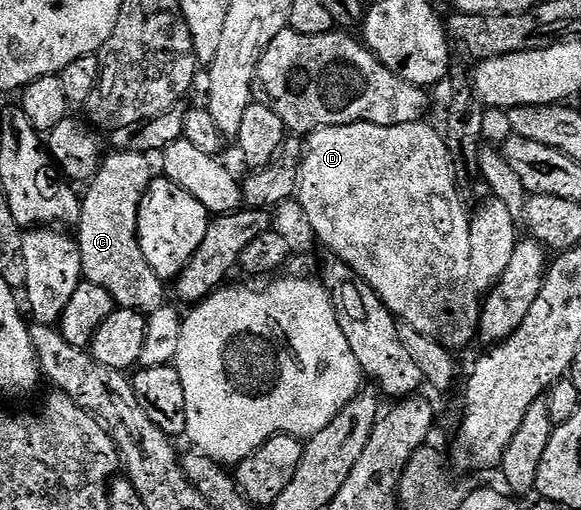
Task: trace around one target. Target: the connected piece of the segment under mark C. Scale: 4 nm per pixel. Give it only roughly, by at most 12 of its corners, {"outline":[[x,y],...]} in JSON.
{"outline":[[99,163],[81,197],[82,274],[120,308],[152,313],[167,285],[138,241],[156,164]]}

